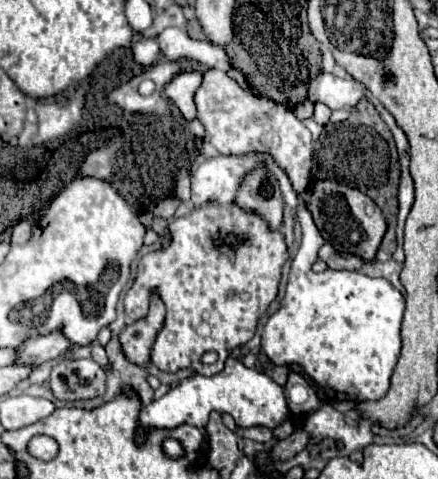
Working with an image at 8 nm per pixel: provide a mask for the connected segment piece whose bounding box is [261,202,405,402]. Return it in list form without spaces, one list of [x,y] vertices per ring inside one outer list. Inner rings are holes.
[[[301,202],[301,210],[297,212],[297,220],[303,228],[301,248],[291,262],[289,282],[285,298],[281,300],[279,310],[267,320],[261,334],[261,348],[277,366],[299,364],[307,376],[311,376],[327,394],[329,400],[379,400],[387,394],[393,368],[397,364],[401,352],[401,320],[405,310],[405,288],[399,282],[399,272],[403,264],[395,260],[387,262],[365,261],[359,270],[311,270],[311,254],[317,254],[325,244],[317,226],[313,224],[311,214],[305,210]]]

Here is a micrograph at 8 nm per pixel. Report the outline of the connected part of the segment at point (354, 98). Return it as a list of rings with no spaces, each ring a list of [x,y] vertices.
[[[319,74],[309,84],[309,100],[323,102],[331,110],[355,108],[367,96],[369,94],[361,82],[351,78],[337,78],[333,74]]]

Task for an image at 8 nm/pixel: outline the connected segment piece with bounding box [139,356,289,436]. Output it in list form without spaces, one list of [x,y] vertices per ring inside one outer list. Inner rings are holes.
[[[229,356],[225,362],[225,368],[219,374],[189,376],[189,378],[181,380],[175,388],[171,388],[163,398],[153,400],[149,406],[145,406],[139,416],[139,424],[141,424],[139,436],[143,436],[143,432],[153,426],[155,428],[175,428],[179,424],[195,424],[197,428],[203,430],[207,424],[207,416],[213,410],[231,414],[239,428],[265,426],[265,428],[273,430],[289,418],[289,408],[287,408],[283,388],[267,374],[245,368],[239,360]]]

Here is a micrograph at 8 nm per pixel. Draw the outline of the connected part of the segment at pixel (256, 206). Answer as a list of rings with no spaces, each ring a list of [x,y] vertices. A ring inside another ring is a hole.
[[[257,166],[243,176],[237,192],[237,204],[247,210],[257,210],[273,230],[281,226],[285,208],[283,194],[279,182],[265,166]]]

